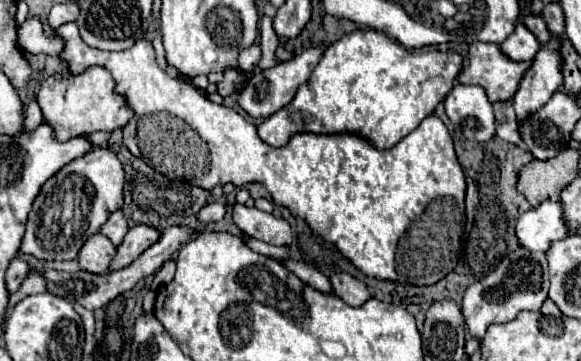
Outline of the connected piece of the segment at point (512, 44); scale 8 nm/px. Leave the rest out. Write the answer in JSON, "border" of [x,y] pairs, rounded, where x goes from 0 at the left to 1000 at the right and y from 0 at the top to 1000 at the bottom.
{"border":[[[892,64],[878,102],[861,119],[861,136],[881,169],[912,169],[926,141],[926,108],[898,64]]]}

